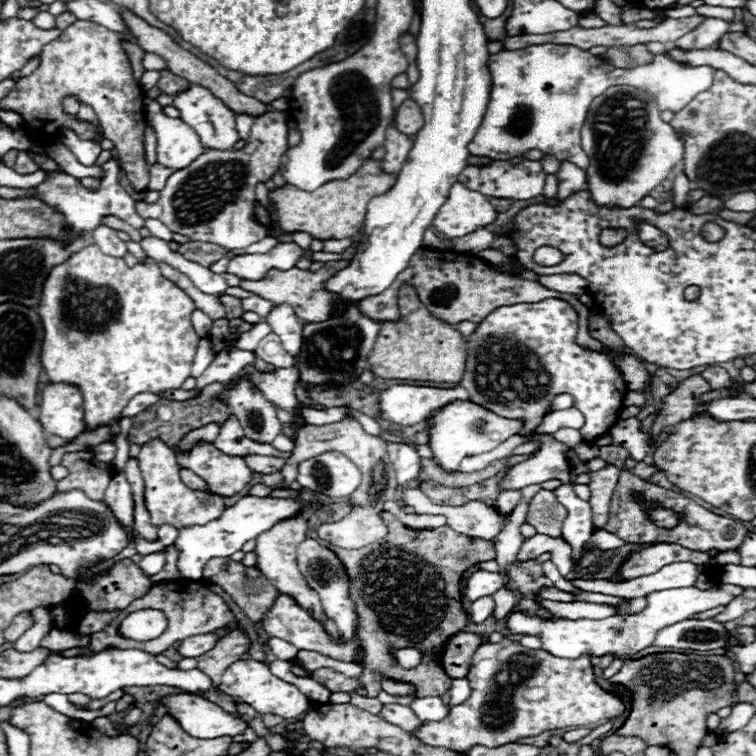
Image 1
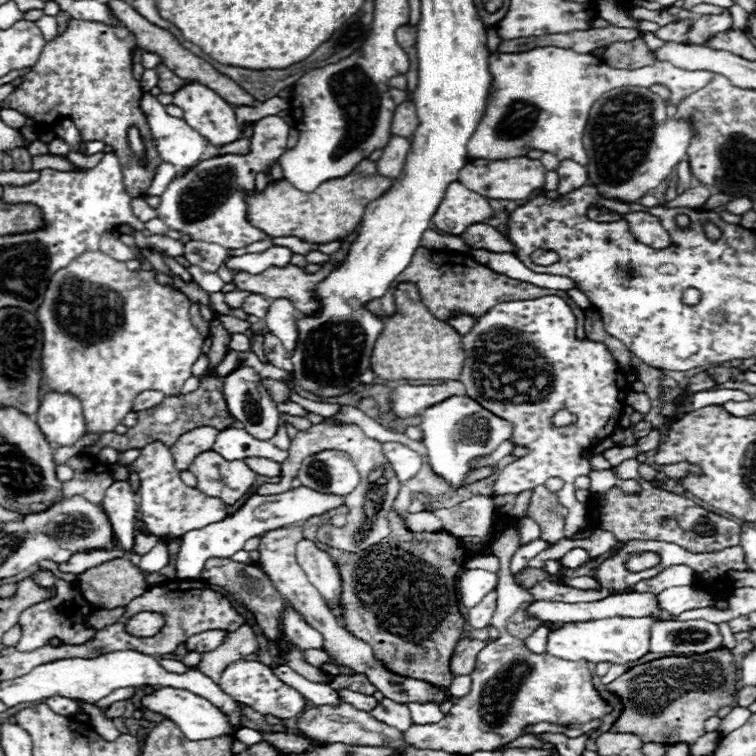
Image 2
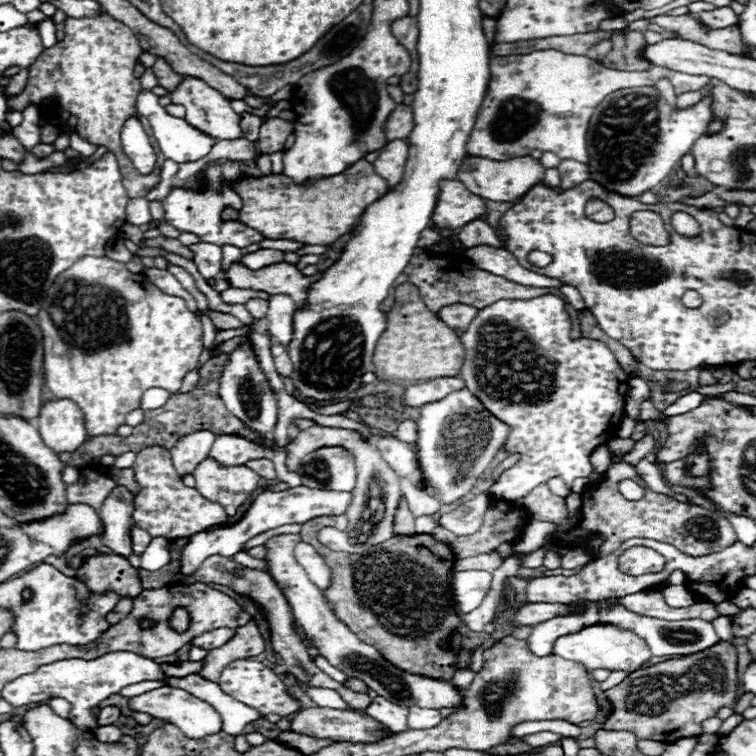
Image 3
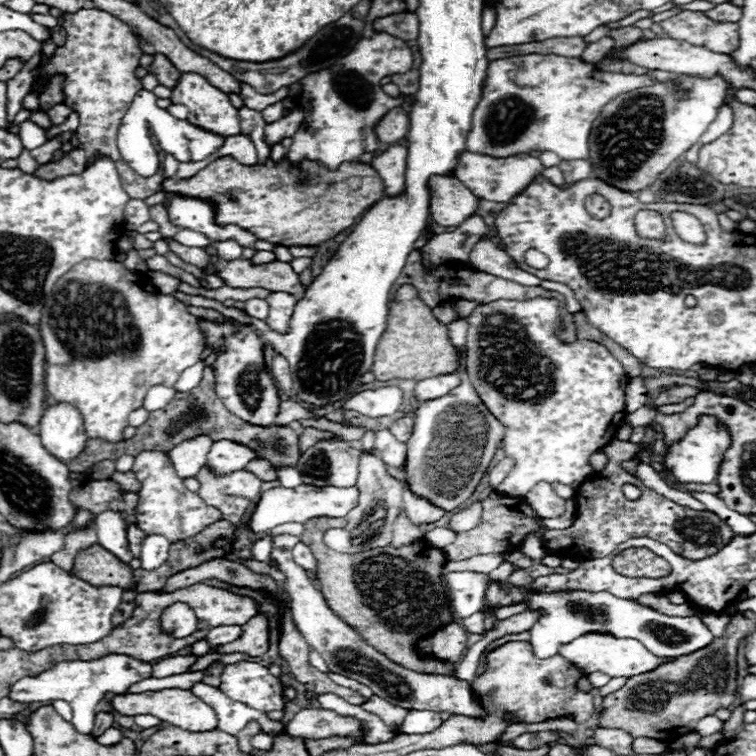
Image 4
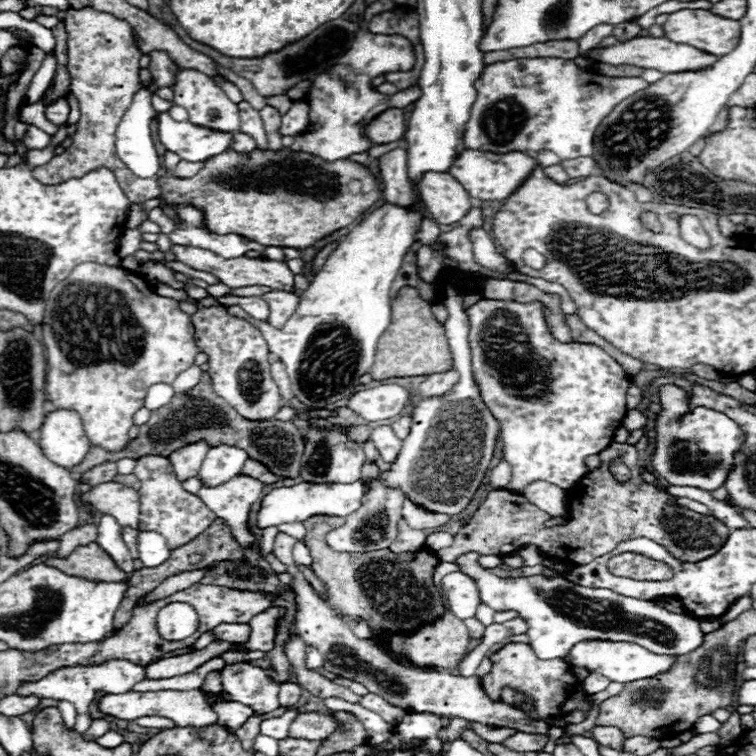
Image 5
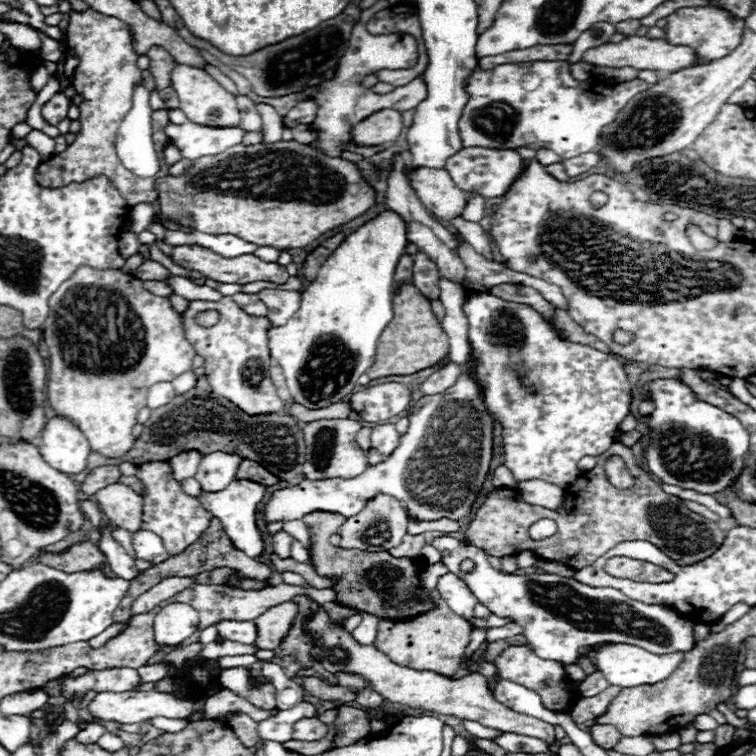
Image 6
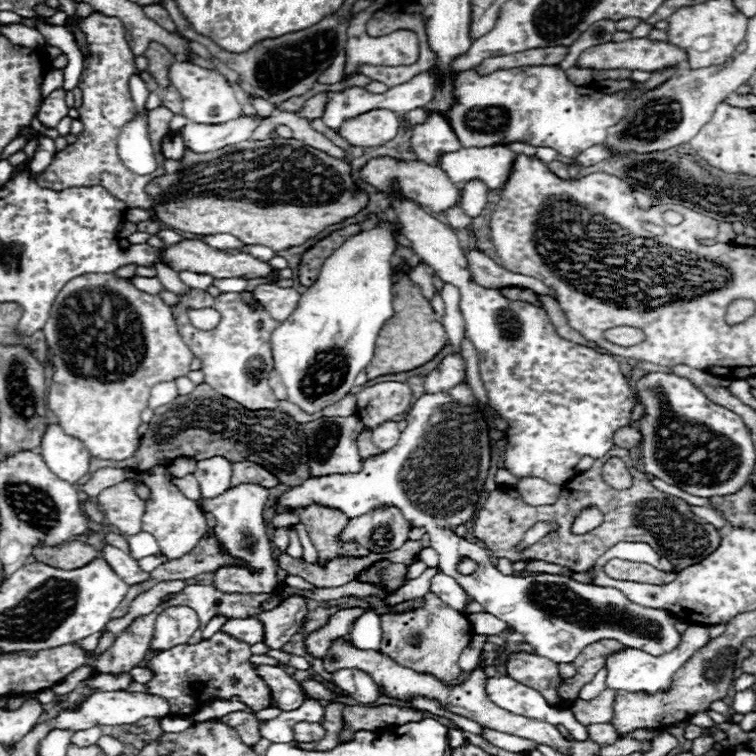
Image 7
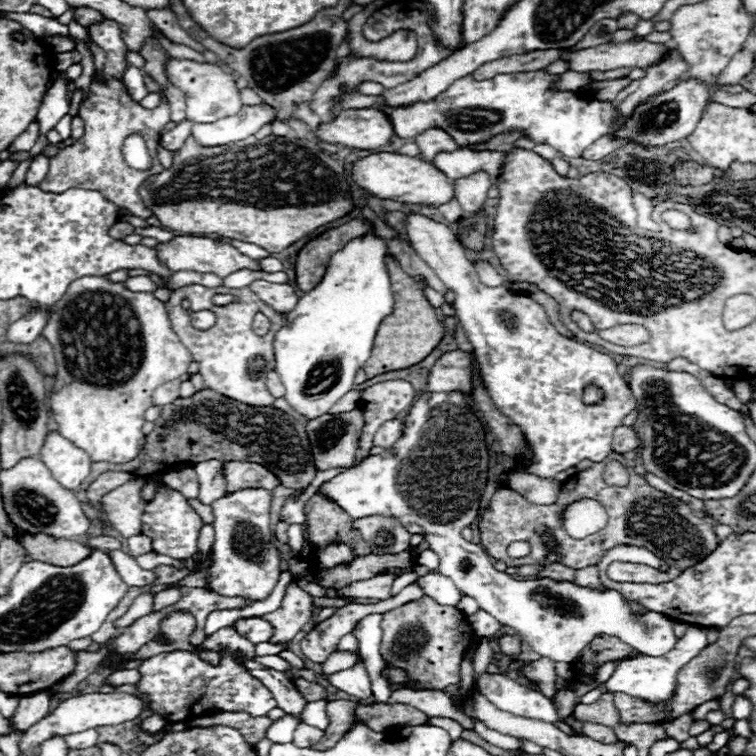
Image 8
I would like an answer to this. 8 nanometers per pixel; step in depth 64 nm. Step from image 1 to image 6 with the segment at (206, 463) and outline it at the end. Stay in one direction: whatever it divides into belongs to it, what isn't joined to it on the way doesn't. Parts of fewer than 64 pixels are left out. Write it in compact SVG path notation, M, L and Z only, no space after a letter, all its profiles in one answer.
M234 480L224 490L218 490L218 492L204 492L202 490L198 494L202 506L222 522L224 532L228 534L232 544L238 550L244 550L244 554L248 554L250 558L258 558L264 552L264 542L262 542L262 536L256 528L256 506L258 506L258 502L262 502L264 490L266 490L266 486L260 486L258 482Z

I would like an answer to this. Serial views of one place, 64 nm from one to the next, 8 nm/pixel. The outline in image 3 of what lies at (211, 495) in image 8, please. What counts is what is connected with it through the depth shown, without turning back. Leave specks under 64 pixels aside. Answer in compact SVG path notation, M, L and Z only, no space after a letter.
M238 434L218 436L210 454L218 462L224 462L224 466L236 466L236 464L246 464L248 460L256 460L256 458L268 458L274 462L280 482L286 482L290 488L296 488L302 484L300 474L290 472L286 468L286 452L284 450L256 444L256 442L252 442L244 436L238 436Z

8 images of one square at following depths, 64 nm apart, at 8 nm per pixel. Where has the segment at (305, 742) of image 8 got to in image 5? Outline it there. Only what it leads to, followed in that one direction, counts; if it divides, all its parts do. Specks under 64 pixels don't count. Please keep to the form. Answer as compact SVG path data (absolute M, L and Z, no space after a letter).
M300 712L294 722L290 724L290 736L292 738L304 738L304 740L324 740L330 734L334 734L340 726L336 722L334 714L328 712Z

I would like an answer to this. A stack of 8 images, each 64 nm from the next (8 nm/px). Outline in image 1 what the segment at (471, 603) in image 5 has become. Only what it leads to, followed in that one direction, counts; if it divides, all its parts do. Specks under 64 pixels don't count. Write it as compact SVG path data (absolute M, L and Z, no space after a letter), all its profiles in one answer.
M478 570L474 572L466 584L464 584L464 596L468 600L478 600L482 596L490 596L494 592L498 592L502 586L506 586L510 582L508 576L502 576L498 572L486 572L486 570Z

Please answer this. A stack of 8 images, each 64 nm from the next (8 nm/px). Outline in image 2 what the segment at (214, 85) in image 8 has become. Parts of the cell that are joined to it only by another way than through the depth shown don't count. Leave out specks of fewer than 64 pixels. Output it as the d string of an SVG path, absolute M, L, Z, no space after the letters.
M188 82L184 86L184 90L178 90L176 94L172 94L174 100L172 104L182 108L184 112L184 120L202 136L206 138L212 146L220 148L220 146L226 146L238 138L242 138L242 132L238 128L238 122L236 122L236 116L234 116L234 108L228 106L228 102L224 102L214 90L208 90L204 84L198 84L198 82Z

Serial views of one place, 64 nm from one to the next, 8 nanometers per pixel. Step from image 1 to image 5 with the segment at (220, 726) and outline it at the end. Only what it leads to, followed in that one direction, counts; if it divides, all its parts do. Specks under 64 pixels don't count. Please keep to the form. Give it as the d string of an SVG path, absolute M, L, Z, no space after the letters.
M160 690L160 692L126 692L126 694L106 694L100 698L100 710L106 716L116 716L122 720L136 720L142 716L164 716L178 726L212 726L216 724L216 712L210 708L210 704L204 700L204 694L200 690Z

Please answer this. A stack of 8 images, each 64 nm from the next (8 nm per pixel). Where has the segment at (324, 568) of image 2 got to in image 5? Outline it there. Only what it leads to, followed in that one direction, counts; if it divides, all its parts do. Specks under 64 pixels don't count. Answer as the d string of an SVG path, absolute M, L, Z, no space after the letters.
M296 542L294 546L294 562L296 564L302 564L302 566L310 566L312 564L312 556L310 556L310 550L306 548L304 542Z

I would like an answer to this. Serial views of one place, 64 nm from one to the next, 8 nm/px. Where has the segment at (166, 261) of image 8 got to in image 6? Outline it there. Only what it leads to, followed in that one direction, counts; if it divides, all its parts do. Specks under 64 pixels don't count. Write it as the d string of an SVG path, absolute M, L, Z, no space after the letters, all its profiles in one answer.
M186 244L186 246L174 246L172 248L172 260L188 270L198 270L202 274L206 274L208 278L216 280L216 282L224 282L224 284L248 284L248 282L274 282L274 284L284 284L290 276L286 272L284 266L280 266L278 262L264 262L260 258L256 258L254 254L244 254L238 258L224 258L212 250L206 250L202 246L194 246L194 244Z

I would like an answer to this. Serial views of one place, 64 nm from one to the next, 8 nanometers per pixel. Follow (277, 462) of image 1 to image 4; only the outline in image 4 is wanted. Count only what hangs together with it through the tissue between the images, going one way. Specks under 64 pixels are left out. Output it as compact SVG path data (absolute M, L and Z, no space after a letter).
M256 458L256 460L248 462L248 466L244 466L244 468L248 468L248 472L256 474L260 480L268 480L270 482L270 480L278 478L274 466L268 460L262 460L262 458Z

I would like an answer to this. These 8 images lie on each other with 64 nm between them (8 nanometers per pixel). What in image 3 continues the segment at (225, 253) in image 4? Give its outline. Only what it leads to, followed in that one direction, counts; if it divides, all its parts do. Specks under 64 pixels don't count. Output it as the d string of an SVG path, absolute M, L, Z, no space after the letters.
M224 246L224 248L222 248L223 265L221 266L221 272L227 272L232 262L236 262L240 256L242 256L242 254L240 254L238 248L234 248L234 246Z

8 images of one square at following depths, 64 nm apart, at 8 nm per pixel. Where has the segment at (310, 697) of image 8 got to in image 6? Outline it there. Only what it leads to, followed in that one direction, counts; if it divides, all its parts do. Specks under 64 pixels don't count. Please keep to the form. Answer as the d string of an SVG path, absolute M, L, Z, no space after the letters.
M304 676L300 680L300 684L304 686L306 692L310 692L312 696L316 696L320 700L342 700L342 702L356 700L356 694L352 690L348 690L344 686L332 686L316 676Z

